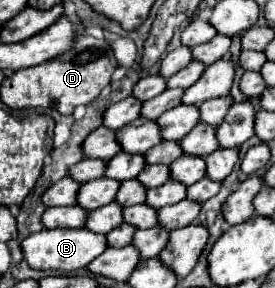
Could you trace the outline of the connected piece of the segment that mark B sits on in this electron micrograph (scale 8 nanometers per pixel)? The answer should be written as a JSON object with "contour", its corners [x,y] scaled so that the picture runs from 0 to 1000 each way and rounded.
{"contour":[[[200,792],[200,799],[149,799],[135,813],[113,813],[76,840],[84,889],[113,931],[135,938],[215,938],[215,944],[258,944],[280,931],[309,931],[338,896],[353,896],[389,861],[389,819],[345,813],[316,792]]]}

